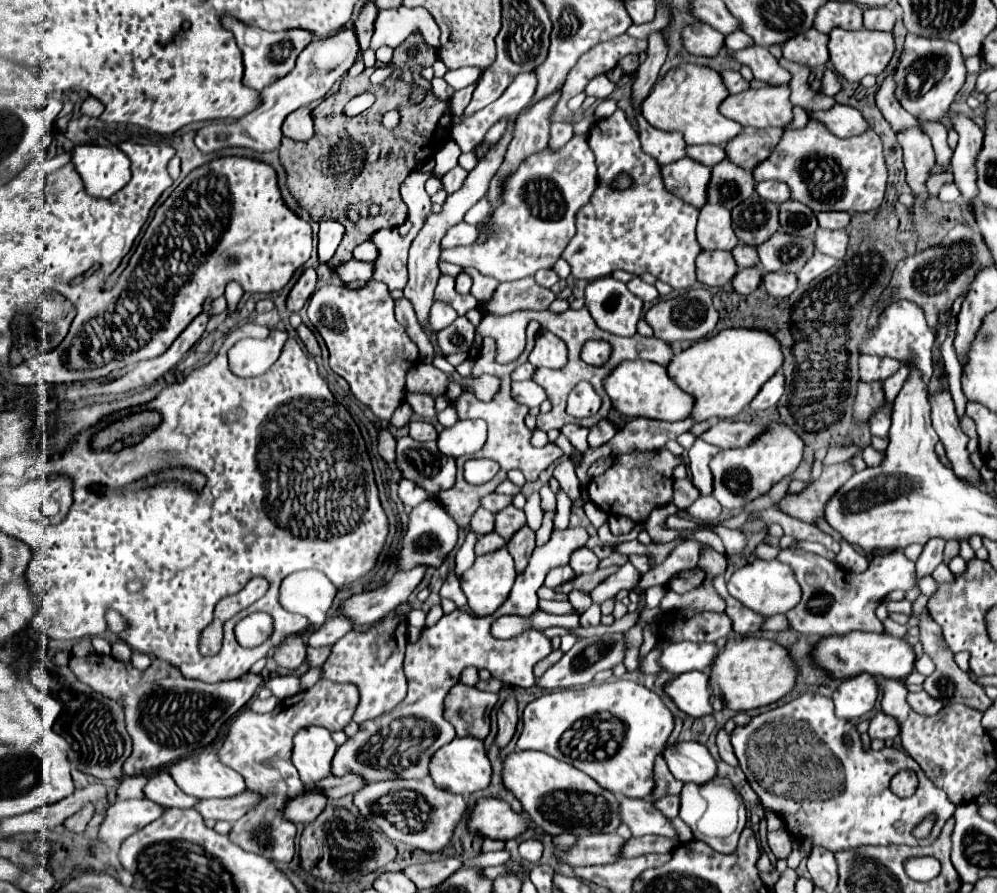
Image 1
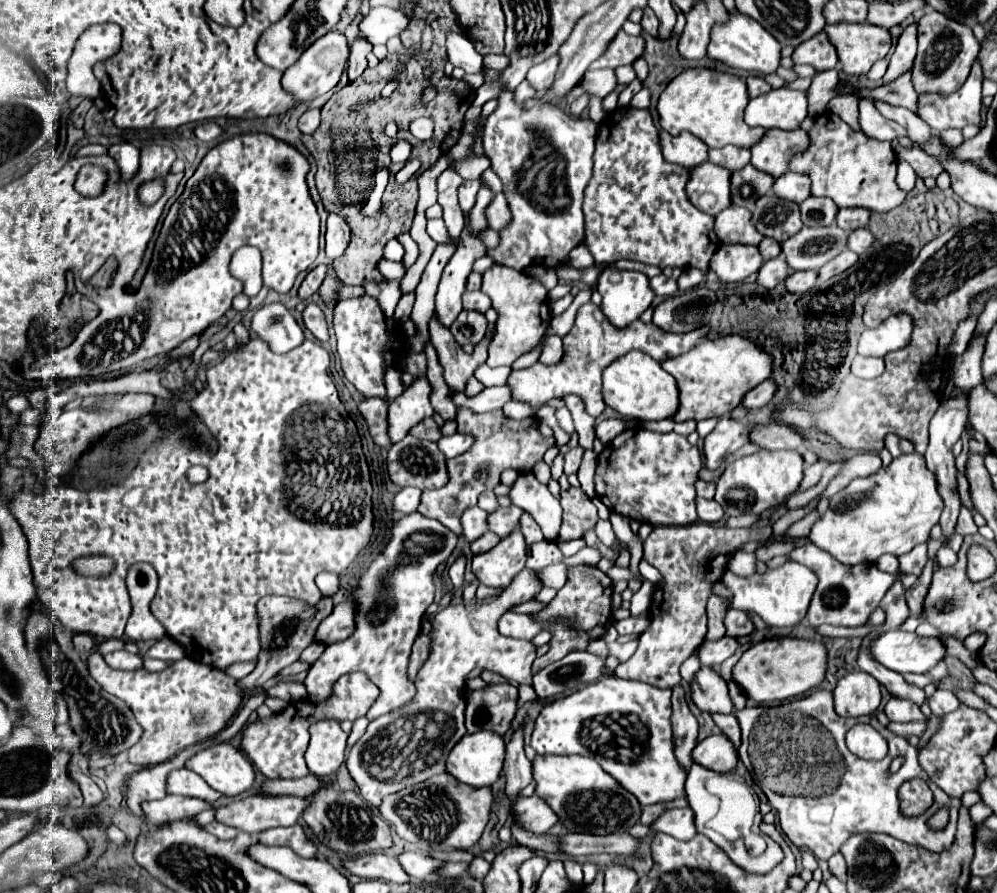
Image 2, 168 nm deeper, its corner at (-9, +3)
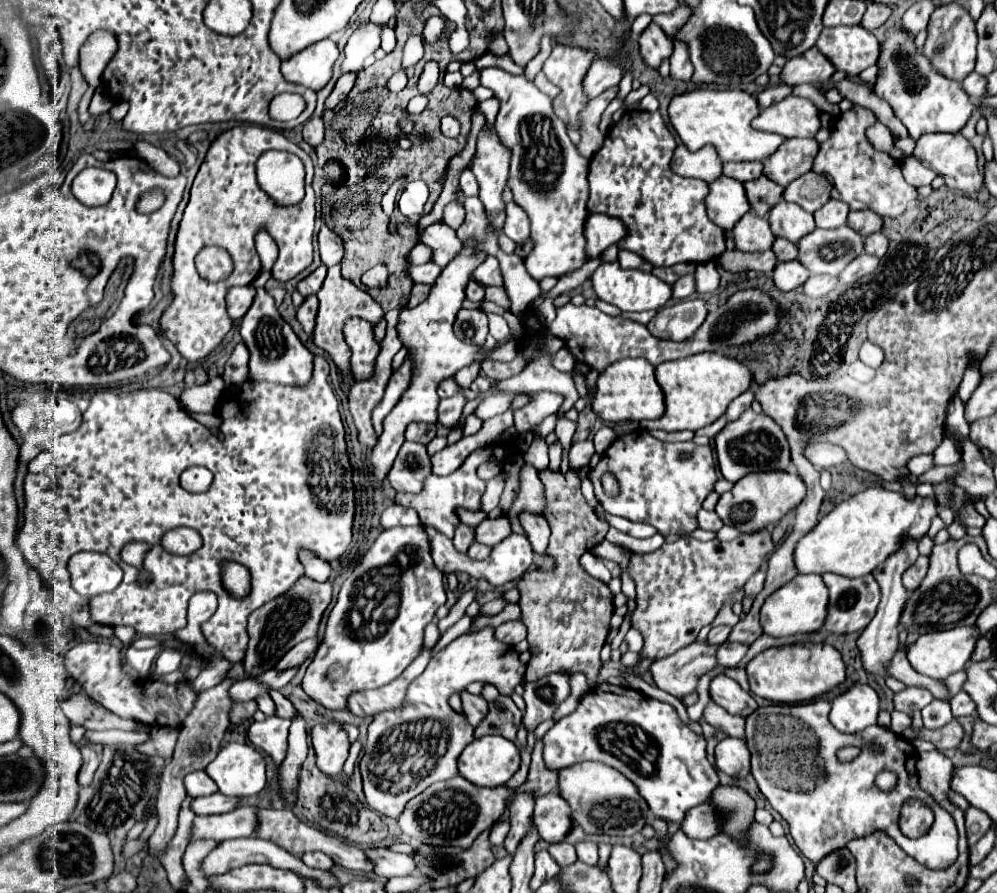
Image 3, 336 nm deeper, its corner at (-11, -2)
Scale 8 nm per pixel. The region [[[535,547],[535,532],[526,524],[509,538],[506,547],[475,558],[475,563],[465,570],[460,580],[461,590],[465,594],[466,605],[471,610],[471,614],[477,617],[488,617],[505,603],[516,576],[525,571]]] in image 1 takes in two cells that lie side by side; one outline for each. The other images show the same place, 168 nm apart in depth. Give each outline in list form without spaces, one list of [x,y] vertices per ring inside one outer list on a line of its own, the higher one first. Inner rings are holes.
[[[527,524],[521,527],[521,529],[518,529],[513,537],[509,538],[505,548],[509,551],[511,557],[513,557],[517,575],[525,571],[535,547],[535,532]]]
[[[504,547],[493,553],[477,556],[474,562],[461,577],[461,590],[465,594],[466,605],[471,610],[471,614],[477,617],[488,617],[505,603],[513,588],[517,576],[513,557]]]

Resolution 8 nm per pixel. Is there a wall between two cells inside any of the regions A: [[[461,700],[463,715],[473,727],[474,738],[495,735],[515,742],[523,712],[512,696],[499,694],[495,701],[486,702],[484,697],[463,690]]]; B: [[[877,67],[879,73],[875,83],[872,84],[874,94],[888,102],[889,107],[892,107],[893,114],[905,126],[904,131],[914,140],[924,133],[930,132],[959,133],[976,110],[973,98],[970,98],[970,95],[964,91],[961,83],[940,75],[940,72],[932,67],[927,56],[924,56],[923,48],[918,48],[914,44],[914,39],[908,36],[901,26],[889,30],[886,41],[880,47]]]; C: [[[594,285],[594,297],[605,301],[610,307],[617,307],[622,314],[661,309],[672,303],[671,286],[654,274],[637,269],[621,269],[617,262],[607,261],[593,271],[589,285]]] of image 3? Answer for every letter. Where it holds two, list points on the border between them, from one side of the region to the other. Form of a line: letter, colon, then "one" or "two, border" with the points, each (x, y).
A: two, border (489, 702), (487, 712), (473, 728)
B: one
C: one

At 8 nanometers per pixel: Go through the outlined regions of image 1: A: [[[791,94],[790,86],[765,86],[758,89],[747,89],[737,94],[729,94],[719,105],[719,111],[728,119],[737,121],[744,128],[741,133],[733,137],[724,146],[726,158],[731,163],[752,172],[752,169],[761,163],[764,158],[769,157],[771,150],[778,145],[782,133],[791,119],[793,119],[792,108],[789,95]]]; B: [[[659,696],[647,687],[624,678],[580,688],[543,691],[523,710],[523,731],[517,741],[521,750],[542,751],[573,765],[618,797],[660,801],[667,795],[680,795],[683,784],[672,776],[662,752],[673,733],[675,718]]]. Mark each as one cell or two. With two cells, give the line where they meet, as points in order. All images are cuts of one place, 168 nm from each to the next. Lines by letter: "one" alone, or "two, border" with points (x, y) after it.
A: two, border (743, 127), (782, 127), (784, 129)
B: two, border (661, 754), (654, 760), (651, 798)

